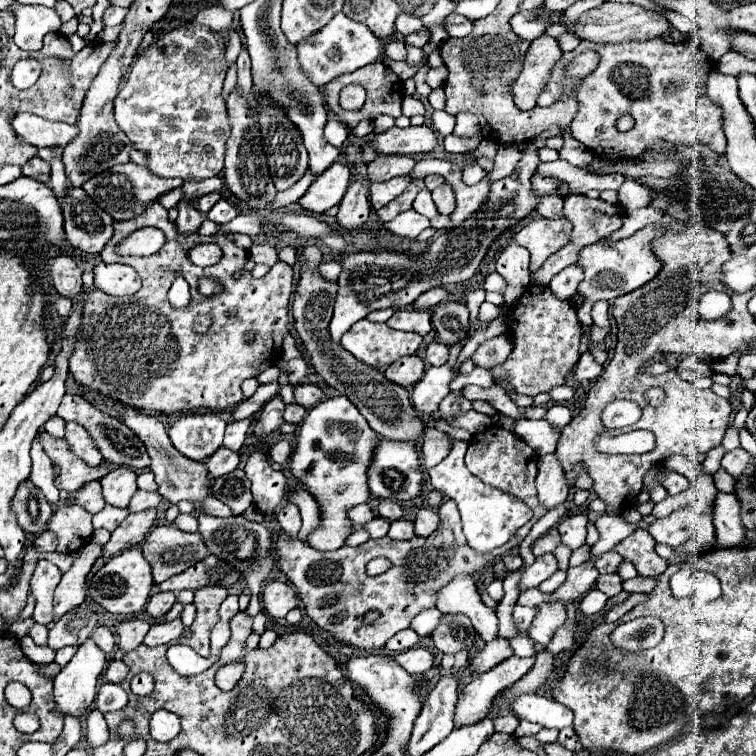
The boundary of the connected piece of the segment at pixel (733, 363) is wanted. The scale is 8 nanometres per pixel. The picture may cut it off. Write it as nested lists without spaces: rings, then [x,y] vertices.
[[[732,354],[726,360],[718,360],[718,362],[712,364],[712,370],[714,372],[724,372],[728,376],[734,376],[736,374],[736,366],[738,366],[738,358],[740,358],[740,354]]]

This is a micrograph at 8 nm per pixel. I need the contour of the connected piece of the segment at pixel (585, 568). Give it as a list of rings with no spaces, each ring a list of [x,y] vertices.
[[[592,562],[568,568],[566,582],[558,590],[554,590],[550,594],[550,598],[552,598],[552,602],[562,602],[562,604],[576,602],[576,600],[580,600],[580,596],[588,594],[594,588],[598,577],[599,573]]]

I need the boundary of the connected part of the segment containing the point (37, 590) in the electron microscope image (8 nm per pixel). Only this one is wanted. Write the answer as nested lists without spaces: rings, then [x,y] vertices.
[[[38,560],[32,580],[30,580],[30,590],[36,598],[36,608],[34,608],[34,620],[38,624],[50,626],[52,624],[52,596],[54,588],[58,586],[62,578],[62,572],[58,570],[56,564],[48,560]]]

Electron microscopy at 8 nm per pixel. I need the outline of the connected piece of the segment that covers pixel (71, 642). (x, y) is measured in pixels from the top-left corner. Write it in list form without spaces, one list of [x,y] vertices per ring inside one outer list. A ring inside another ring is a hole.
[[[82,606],[66,612],[52,628],[48,636],[48,646],[52,650],[60,650],[64,646],[80,646],[94,630],[96,630],[96,614],[88,608]]]

